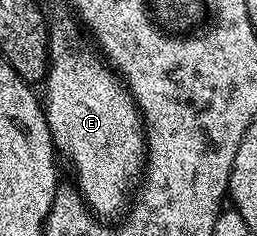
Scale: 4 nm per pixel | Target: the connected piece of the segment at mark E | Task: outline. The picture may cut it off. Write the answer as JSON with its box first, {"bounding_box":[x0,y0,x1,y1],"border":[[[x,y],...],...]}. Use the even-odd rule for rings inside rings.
{"bounding_box":[43,22,145,220],"border":[[[53,22],[49,27],[49,72],[43,83],[45,89],[45,98],[43,94],[43,109],[45,111],[45,119],[49,125],[49,131],[53,137],[53,144],[56,153],[69,161],[69,166],[73,169],[73,178],[75,181],[75,189],[81,193],[81,199],[85,201],[86,206],[93,211],[94,215],[101,220],[113,220],[118,217],[130,205],[131,195],[134,193],[135,187],[138,185],[139,179],[142,177],[145,169],[145,123],[141,121],[141,109],[137,107],[137,102],[129,93],[128,86],[121,81],[120,77],[115,73],[112,66],[105,61],[104,57],[96,49],[88,50],[81,44],[81,34],[83,38],[83,30],[80,25],[69,22]]]}

